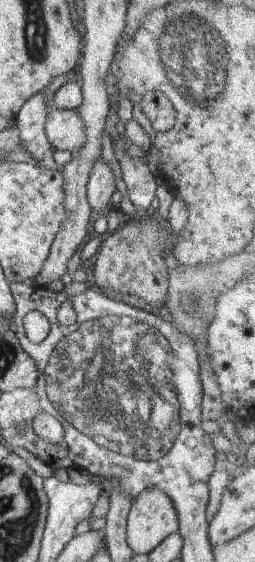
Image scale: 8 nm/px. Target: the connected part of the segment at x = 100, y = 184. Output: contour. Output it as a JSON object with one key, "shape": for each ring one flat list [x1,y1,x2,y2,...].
{"shape":[[102,157,93,163,87,183,87,198,92,211,102,211,114,191,116,191,116,177]]}

